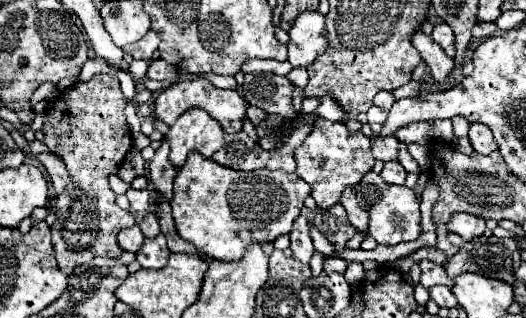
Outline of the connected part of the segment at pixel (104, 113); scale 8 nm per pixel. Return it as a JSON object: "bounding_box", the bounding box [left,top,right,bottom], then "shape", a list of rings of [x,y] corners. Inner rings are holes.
{"bounding_box":[43,74,135,274],"shape":[[[105,74],[93,76],[85,84],[73,84],[47,106],[49,116],[43,124],[45,144],[49,150],[63,156],[73,178],[65,192],[57,196],[57,220],[51,226],[55,256],[59,260],[59,268],[67,274],[95,256],[119,258],[123,250],[117,243],[117,232],[135,224],[133,214],[115,204],[115,194],[107,180],[111,172],[119,170],[133,146],[131,130],[125,120],[125,106],[127,98],[119,88],[117,78]]]}

